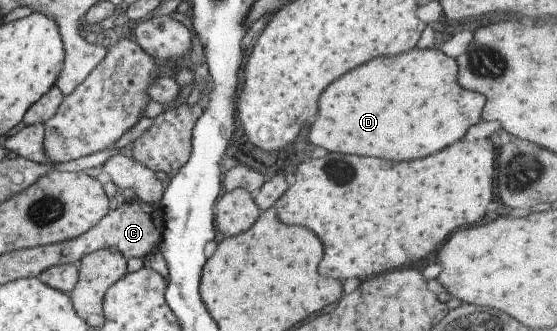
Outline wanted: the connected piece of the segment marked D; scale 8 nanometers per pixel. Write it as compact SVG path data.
M431 45L421 49L417 46L417 49L409 49L409 53L395 57L371 59L325 87L317 103L317 119L309 125L308 140L327 151L373 155L389 161L413 161L437 153L459 141L459 137L465 135L465 129L479 121L485 103L483 95L465 91L457 85L455 71L455 61Z

